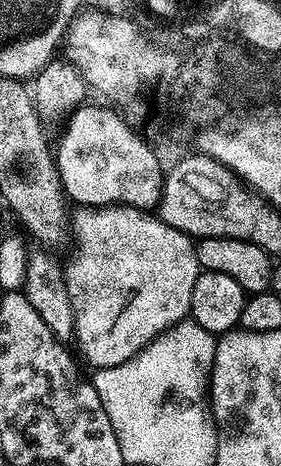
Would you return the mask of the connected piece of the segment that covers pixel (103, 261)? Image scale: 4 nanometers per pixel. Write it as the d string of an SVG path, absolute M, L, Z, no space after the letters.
M110 206L108 208L78 207L71 216L71 236L75 244L77 240L77 257L66 265L65 281L67 282L67 294L71 294L71 310L75 310L75 342L81 346L81 352L89 362L90 369L110 368L127 362L135 354L139 354L159 334L167 331L172 324L177 324L180 320L189 316L191 294L195 291L197 277L203 271L200 262L197 260L194 237L189 236L186 232L175 230L175 226L167 226L167 222L163 222L148 211L124 206Z

